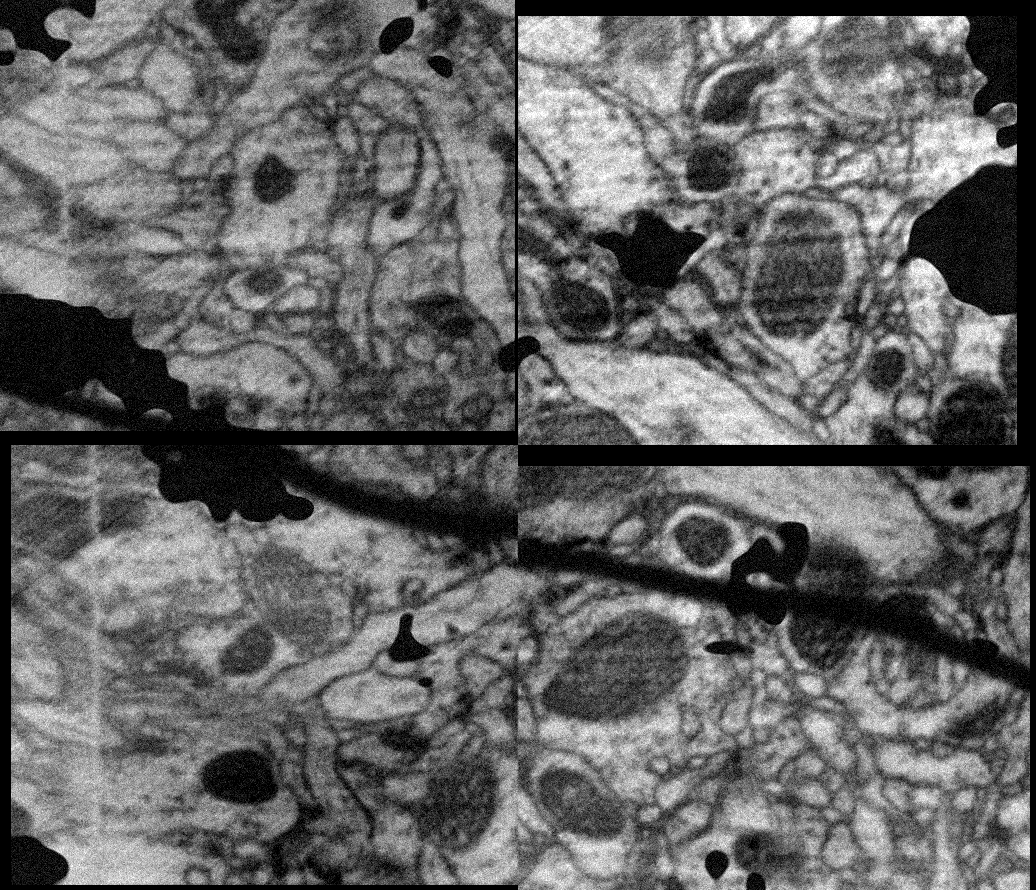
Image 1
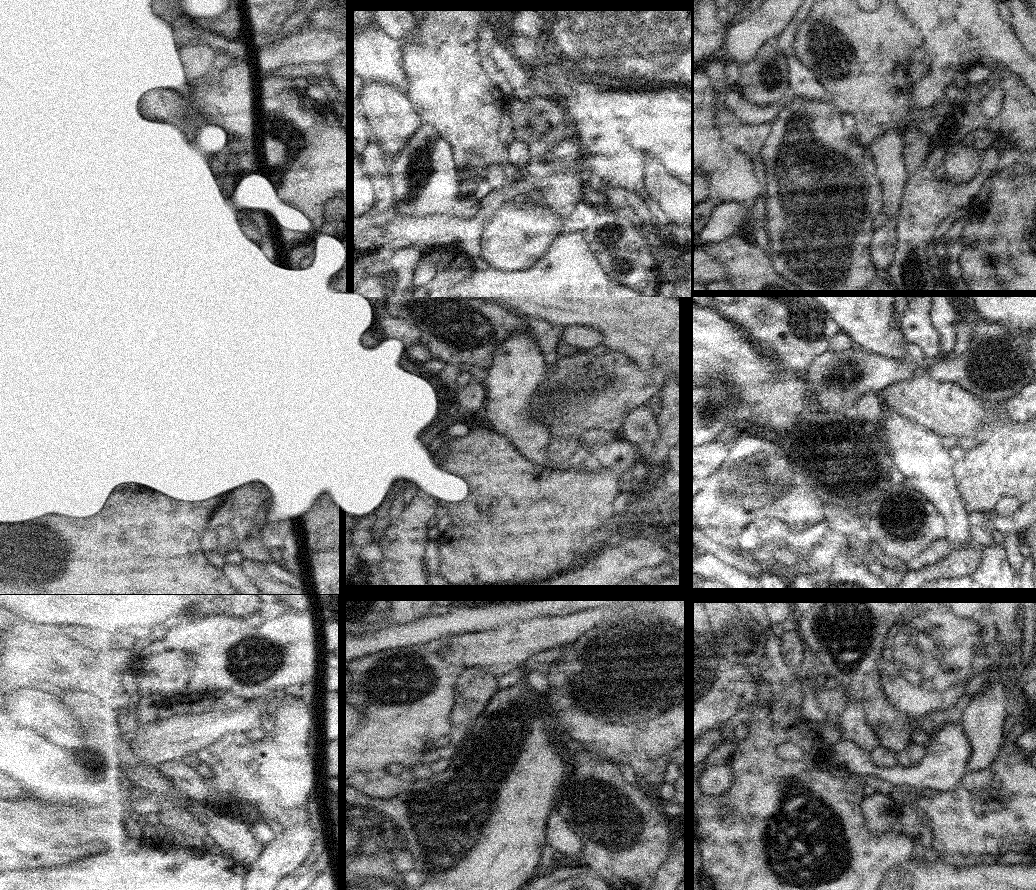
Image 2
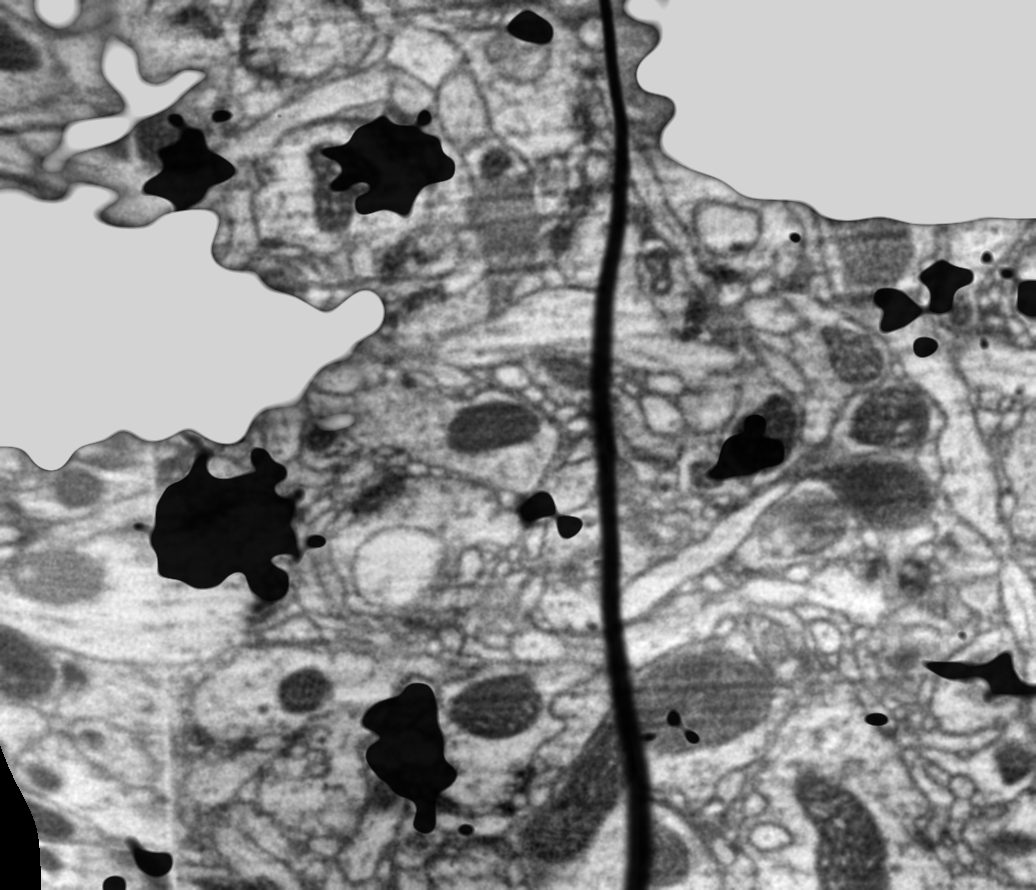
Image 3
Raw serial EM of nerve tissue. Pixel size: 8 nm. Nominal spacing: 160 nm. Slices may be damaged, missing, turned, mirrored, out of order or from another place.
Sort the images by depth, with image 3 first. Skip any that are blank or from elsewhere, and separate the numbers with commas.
3, 2, 1

